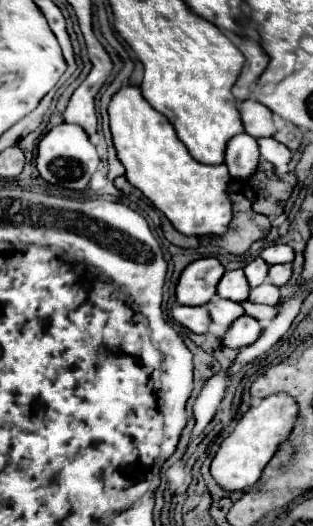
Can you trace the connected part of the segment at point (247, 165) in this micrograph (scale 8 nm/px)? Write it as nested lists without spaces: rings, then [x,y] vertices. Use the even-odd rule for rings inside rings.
[[[243,132],[229,140],[225,150],[225,164],[233,178],[249,178],[255,172],[259,158],[257,140],[253,136]]]

